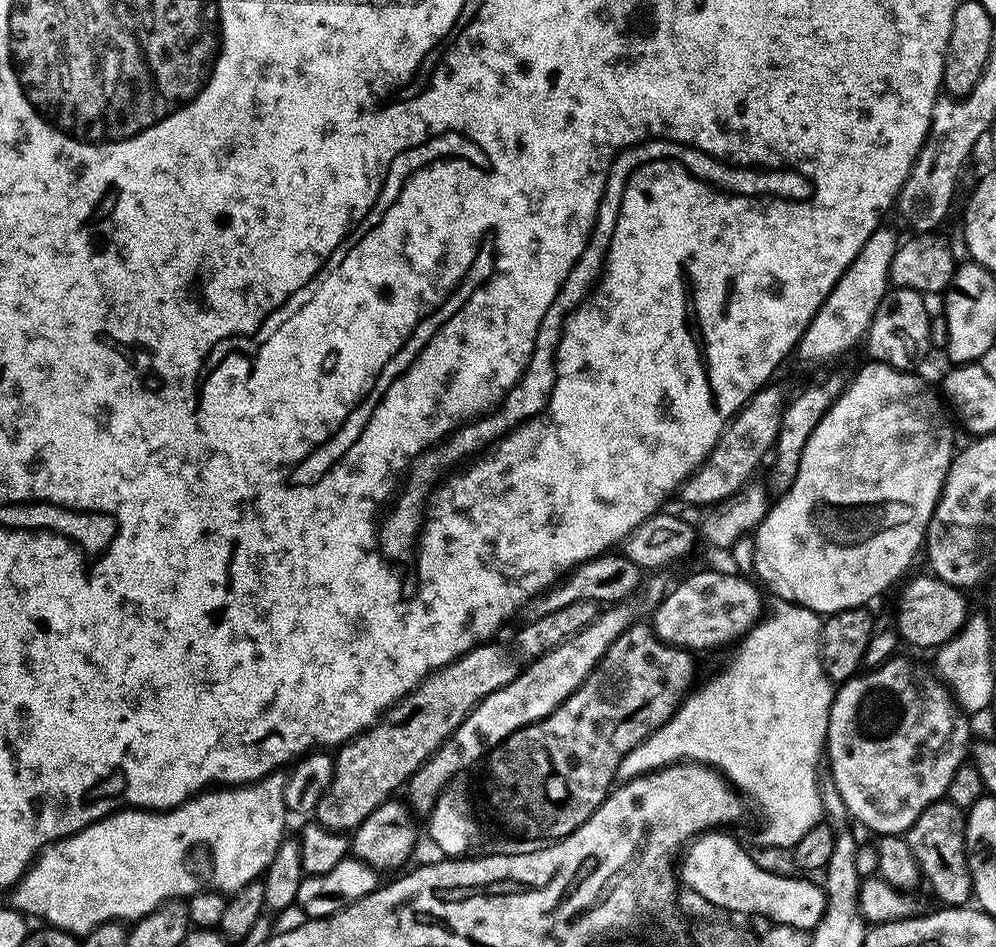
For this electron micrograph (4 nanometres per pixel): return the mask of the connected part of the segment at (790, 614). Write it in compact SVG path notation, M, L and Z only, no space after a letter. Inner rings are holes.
M773 599L767 615L739 641L738 647L735 649L735 651L737 650L736 657L729 662L728 668L724 669L714 680L710 681L705 688L697 687L695 691L685 696L683 704L677 708L675 714L661 728L654 730L643 742L638 746L634 746L634 750L630 750L630 754L626 754L626 758L622 758L622 762L616 771L617 777L621 781L626 781L632 780L636 776L647 776L649 772L656 772L659 768L668 768L671 764L682 764L685 762L705 764L708 768L714 768L717 772L720 772L728 779L729 784L743 793L751 803L753 800L764 811L765 824L761 826L760 833L756 836L757 842L762 847L795 849L796 844L802 842L802 838L806 838L806 834L810 834L810 830L814 830L814 826L825 819L824 803L820 793L822 787L820 768L822 772L822 761L825 759L826 745L828 743L828 719L832 709L834 685L832 679L824 673L824 667L820 661L821 627L821 613L809 608L803 608L797 604L791 604L789 600Z

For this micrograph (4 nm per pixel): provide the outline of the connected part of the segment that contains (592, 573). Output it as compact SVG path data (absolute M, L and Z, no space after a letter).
M605 554L595 556L573 568L567 576L546 589L540 596L535 596L522 609L525 621L537 620L546 614L554 614L554 610L562 610L562 606L571 606L574 602L596 601L600 606L619 604L621 600L635 597L642 588L642 570L630 562L623 554Z

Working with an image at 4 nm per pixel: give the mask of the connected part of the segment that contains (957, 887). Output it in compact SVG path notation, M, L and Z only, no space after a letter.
M948 799L935 800L910 826L906 839L920 867L925 885L932 887L934 895L944 906L964 906L973 899L972 875L968 865L968 851L964 841L965 809L954 806Z

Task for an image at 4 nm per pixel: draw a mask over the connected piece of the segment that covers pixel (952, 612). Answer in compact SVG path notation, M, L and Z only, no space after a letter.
M931 574L912 580L904 588L900 601L896 604L896 621L894 627L899 639L916 648L935 650L946 643L970 615L968 604L964 601L965 593L961 589L937 580Z

